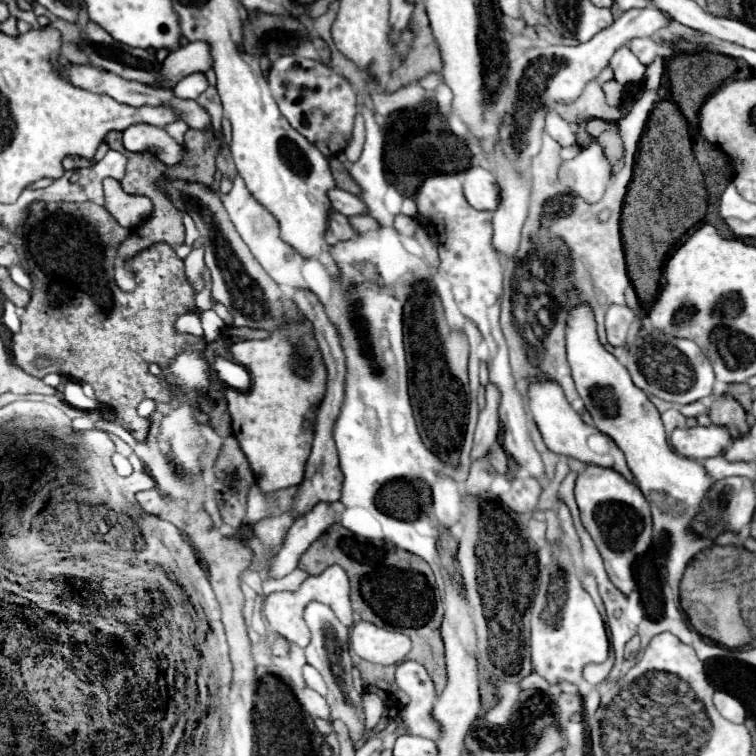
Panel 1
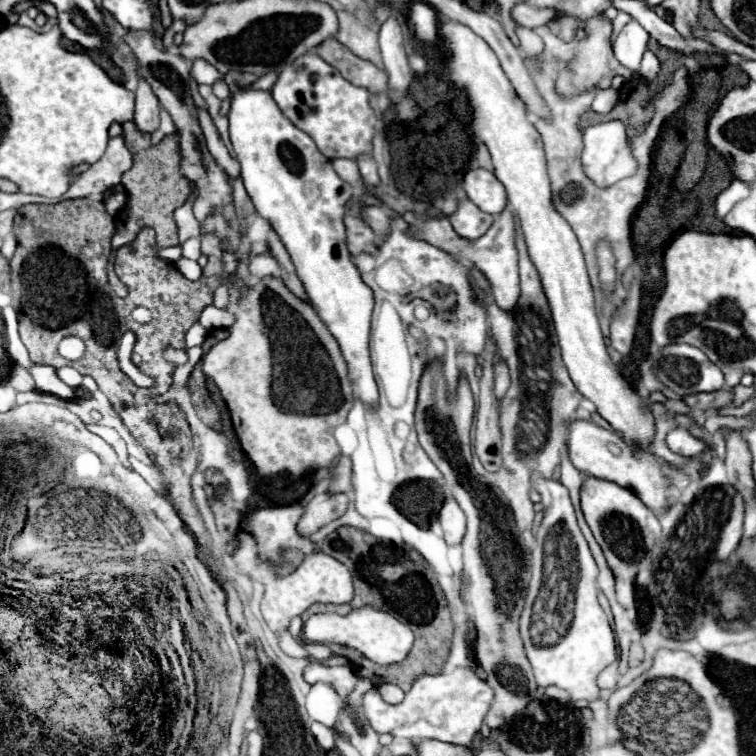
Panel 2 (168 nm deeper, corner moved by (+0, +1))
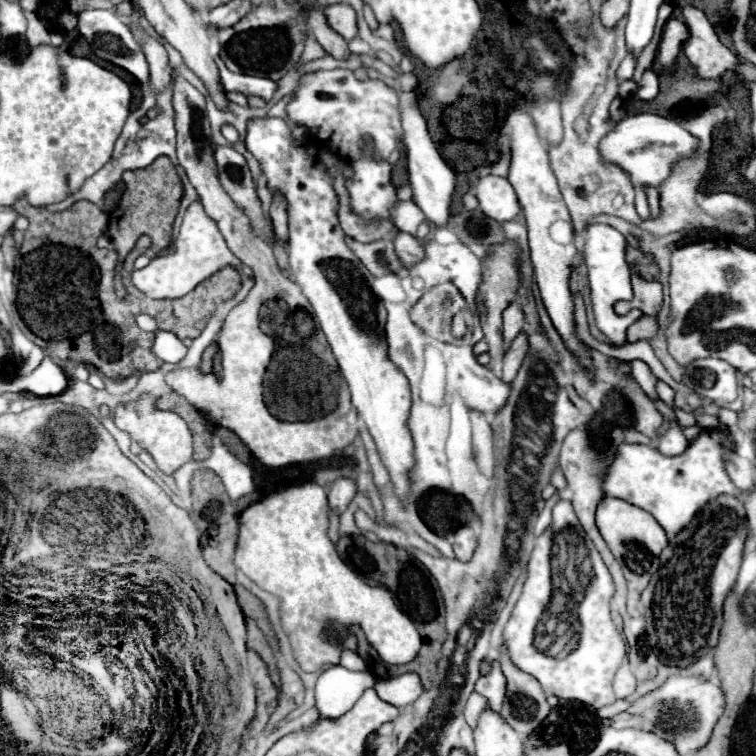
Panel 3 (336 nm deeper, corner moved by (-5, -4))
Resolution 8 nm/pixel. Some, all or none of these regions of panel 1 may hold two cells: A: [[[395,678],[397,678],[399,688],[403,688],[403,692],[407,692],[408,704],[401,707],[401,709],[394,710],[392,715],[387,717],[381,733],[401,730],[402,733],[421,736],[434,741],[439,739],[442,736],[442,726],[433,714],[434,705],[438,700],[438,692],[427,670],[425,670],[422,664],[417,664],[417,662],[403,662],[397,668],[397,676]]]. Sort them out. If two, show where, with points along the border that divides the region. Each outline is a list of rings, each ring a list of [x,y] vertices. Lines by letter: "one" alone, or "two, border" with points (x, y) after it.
A: one

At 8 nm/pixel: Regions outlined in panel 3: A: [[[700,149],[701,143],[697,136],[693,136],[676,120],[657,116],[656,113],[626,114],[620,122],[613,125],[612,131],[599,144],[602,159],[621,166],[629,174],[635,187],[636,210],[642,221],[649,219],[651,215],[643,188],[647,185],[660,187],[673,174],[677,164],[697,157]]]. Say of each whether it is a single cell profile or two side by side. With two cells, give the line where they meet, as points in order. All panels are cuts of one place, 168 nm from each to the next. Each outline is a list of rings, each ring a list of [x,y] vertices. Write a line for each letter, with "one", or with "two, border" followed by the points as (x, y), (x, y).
A: one

